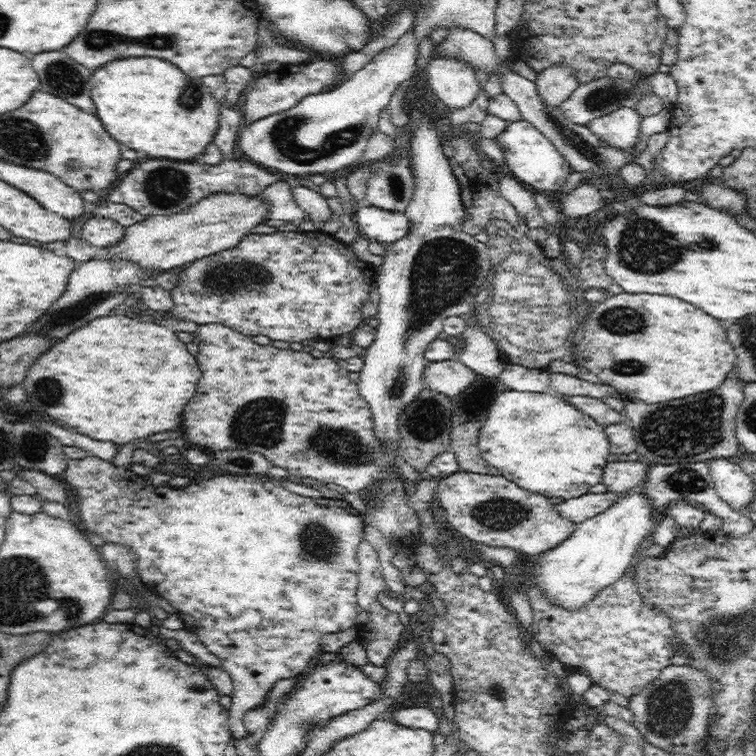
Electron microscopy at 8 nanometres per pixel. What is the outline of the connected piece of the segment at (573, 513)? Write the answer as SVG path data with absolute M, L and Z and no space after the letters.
M604 492L604 494L584 494L577 498L570 498L557 506L558 513L568 521L572 520L576 525L596 517L613 506L621 494L616 492Z

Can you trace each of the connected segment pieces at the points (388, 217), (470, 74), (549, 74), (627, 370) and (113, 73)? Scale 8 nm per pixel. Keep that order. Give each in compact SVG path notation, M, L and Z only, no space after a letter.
M361 203L353 215L359 234L385 245L404 238L410 232L410 219L404 212Z
M436 57L427 64L428 85L448 111L470 106L478 94L480 84L471 66L456 59Z
M550 65L538 73L538 95L546 105L560 107L578 89L579 81L570 65Z
M622 292L596 303L590 320L584 324L582 340L573 346L573 356L579 367L594 372L602 383L614 387L619 397L646 400L650 404L714 390L736 366L736 354L722 324L692 304L664 294Z
M126 58L110 62L98 68L92 76L92 100L96 104L98 116L108 130L108 134L126 144L136 152L144 152L152 158L172 158L172 160L198 161L198 154L206 150L206 146L214 140L218 132L221 102L210 94L210 90L202 84L202 79L186 78L182 70L174 64L158 60L158 58Z

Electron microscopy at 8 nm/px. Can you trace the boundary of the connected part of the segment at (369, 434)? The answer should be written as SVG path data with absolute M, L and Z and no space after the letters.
M216 323L199 325L197 332L198 338L200 338L200 342L198 342L200 350L196 354L196 360L198 360L198 368L202 370L202 378L198 382L198 390L196 390L194 398L186 404L186 410L184 410L185 441L194 443L197 448L202 449L208 454L228 449L244 449L250 452L259 452L272 462L272 466L285 468L290 479L315 478L326 483L333 482L338 484L338 486L344 486L348 493L358 494L359 491L364 490L366 486L376 483L377 480L382 481L384 478L402 477L399 468L394 465L394 460L384 453L382 439L374 433L373 416L366 399L363 399L360 394L357 381L350 378L349 370L340 365L337 359L328 355L320 358L314 357L309 352L290 350L290 347L282 350L270 344L260 345L254 342L251 336L242 334L229 326Z

